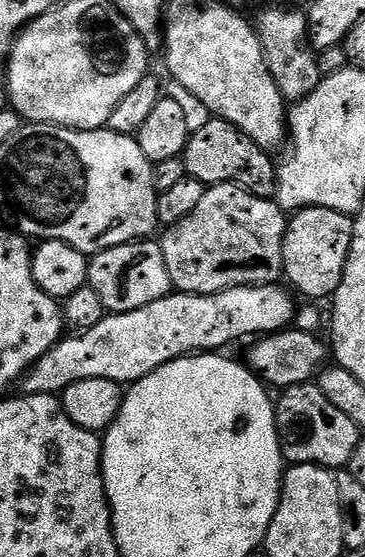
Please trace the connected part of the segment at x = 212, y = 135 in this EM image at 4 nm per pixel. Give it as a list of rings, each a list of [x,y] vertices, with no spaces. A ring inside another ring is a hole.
[[[210,119],[203,131],[191,134],[183,160],[186,174],[210,185],[238,185],[257,197],[272,198],[277,192],[277,165],[270,154],[261,149],[231,123]]]

